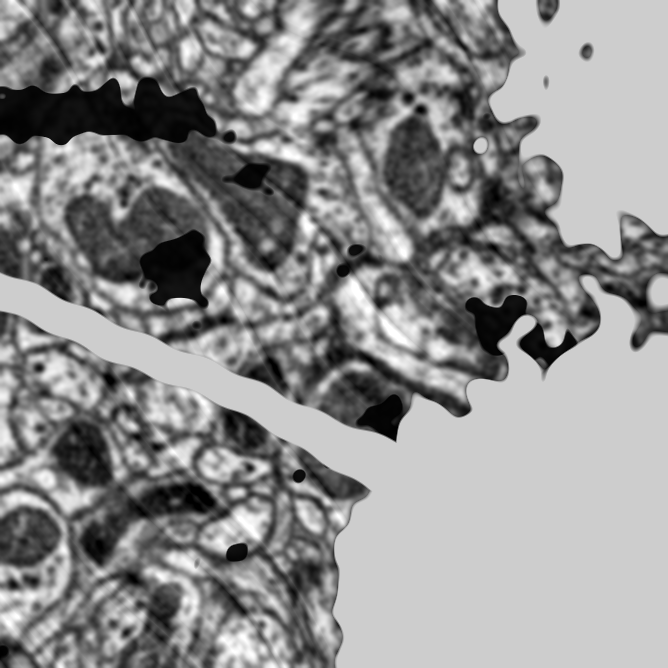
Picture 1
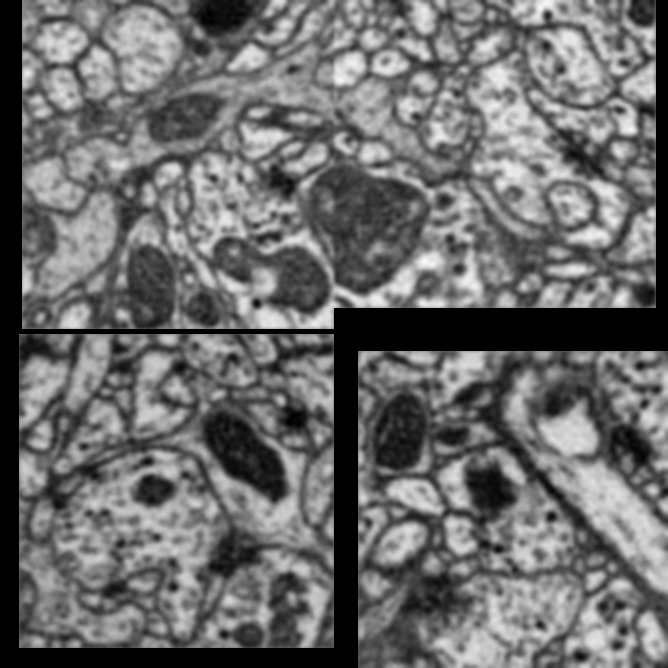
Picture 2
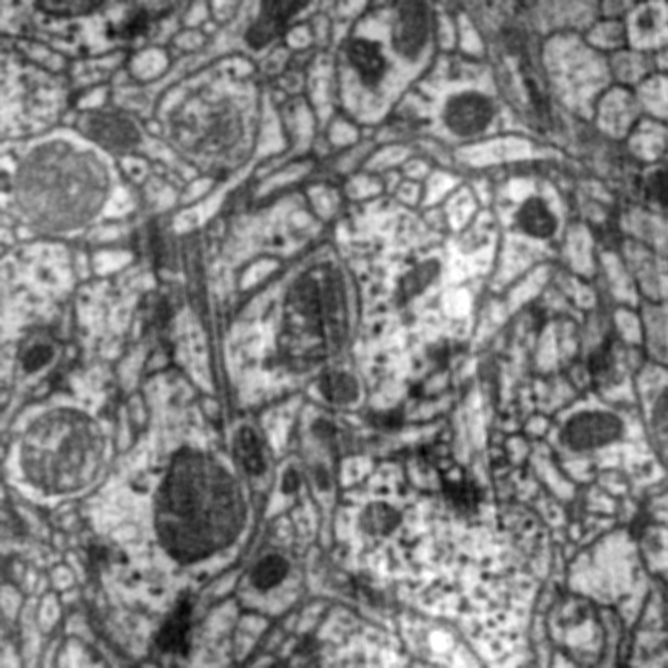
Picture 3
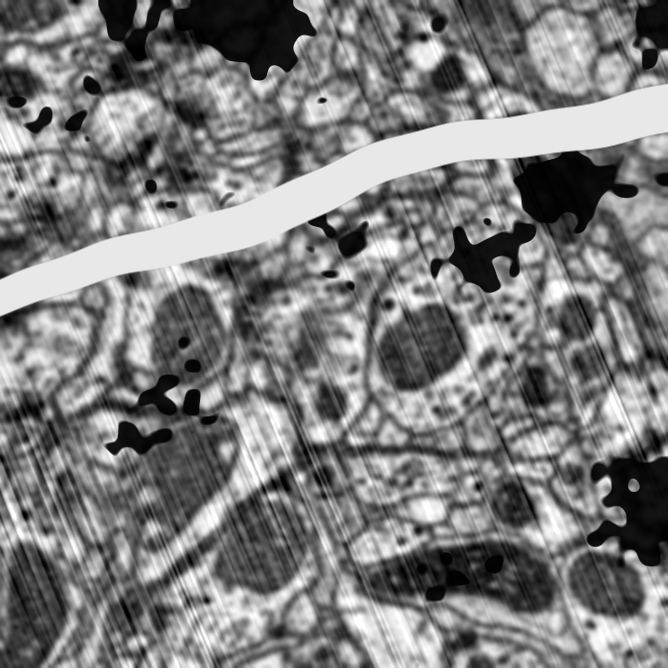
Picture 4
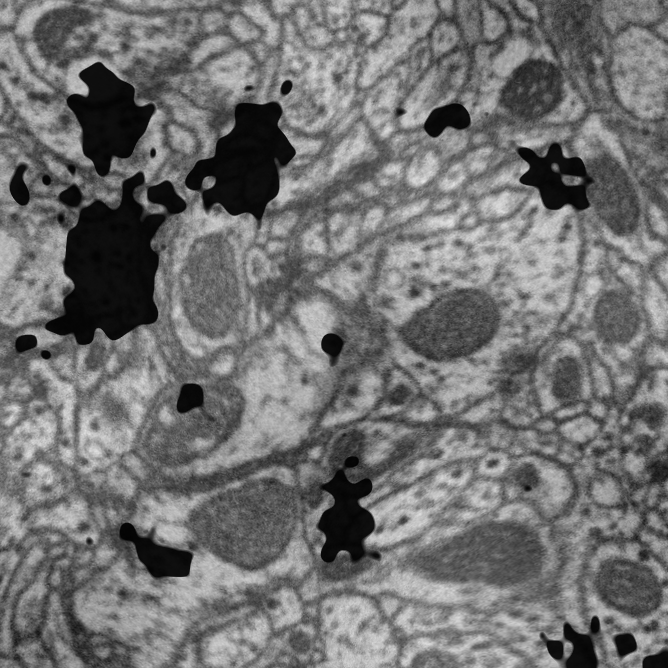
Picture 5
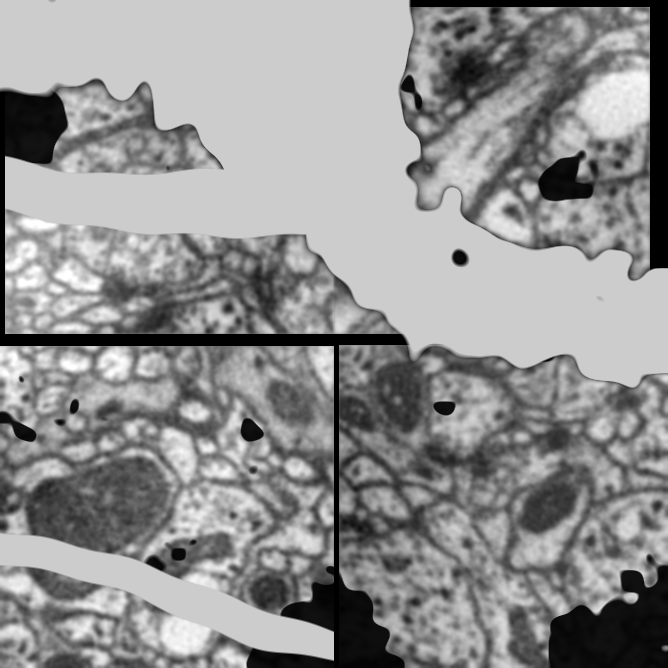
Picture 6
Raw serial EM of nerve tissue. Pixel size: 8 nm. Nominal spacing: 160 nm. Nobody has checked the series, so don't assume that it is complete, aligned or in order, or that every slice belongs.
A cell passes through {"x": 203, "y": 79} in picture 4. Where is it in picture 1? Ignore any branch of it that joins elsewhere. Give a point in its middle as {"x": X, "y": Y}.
{"x": 253, "y": 91}

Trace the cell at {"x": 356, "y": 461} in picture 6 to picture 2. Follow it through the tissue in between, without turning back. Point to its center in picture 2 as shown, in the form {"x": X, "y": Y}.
{"x": 420, "y": 496}

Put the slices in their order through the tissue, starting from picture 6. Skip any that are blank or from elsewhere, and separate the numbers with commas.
6, 2, 1, 4, 5, 3

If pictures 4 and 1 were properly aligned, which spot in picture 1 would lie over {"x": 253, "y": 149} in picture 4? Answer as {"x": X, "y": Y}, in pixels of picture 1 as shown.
{"x": 282, "y": 62}

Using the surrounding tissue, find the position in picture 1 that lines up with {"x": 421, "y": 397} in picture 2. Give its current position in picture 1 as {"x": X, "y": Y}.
{"x": 287, "y": 319}

